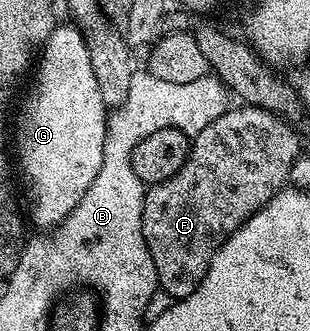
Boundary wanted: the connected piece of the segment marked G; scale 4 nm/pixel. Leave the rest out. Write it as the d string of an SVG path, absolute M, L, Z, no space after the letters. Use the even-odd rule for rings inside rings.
M61 24L56 26L41 48L37 61L39 67L31 87L32 94L24 101L17 121L17 149L31 191L33 219L39 226L49 229L69 215L98 175L102 167L103 141L108 123L107 108L91 68L85 36L80 28L73 27Z

